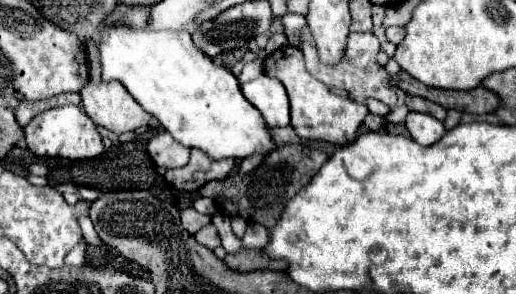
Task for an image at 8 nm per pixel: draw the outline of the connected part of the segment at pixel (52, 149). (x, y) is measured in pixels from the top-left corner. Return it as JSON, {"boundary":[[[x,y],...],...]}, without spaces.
{"boundary":[[[79,105],[55,107],[33,117],[25,127],[25,141],[31,153],[39,157],[65,157],[65,159],[93,159],[103,153],[101,135],[95,123],[85,115]]]}

